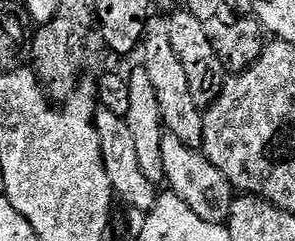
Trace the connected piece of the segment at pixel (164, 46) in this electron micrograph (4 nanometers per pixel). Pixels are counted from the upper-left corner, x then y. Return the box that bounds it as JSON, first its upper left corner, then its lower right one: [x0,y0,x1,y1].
[142,18,204,147]

